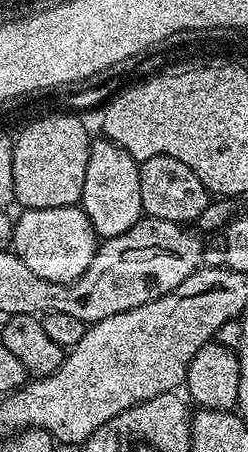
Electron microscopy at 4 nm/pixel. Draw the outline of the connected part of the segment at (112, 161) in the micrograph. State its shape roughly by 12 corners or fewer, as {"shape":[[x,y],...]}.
{"shape":[[91,142],[80,206],[99,240],[143,218],[139,160]]}

